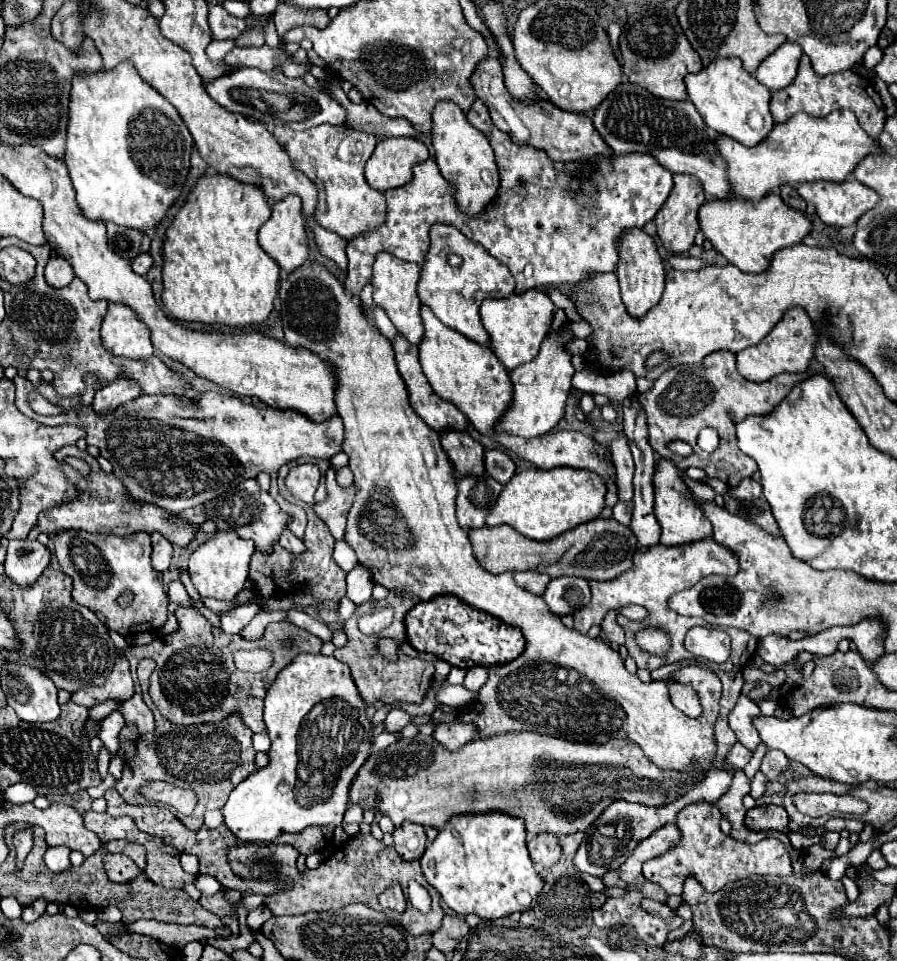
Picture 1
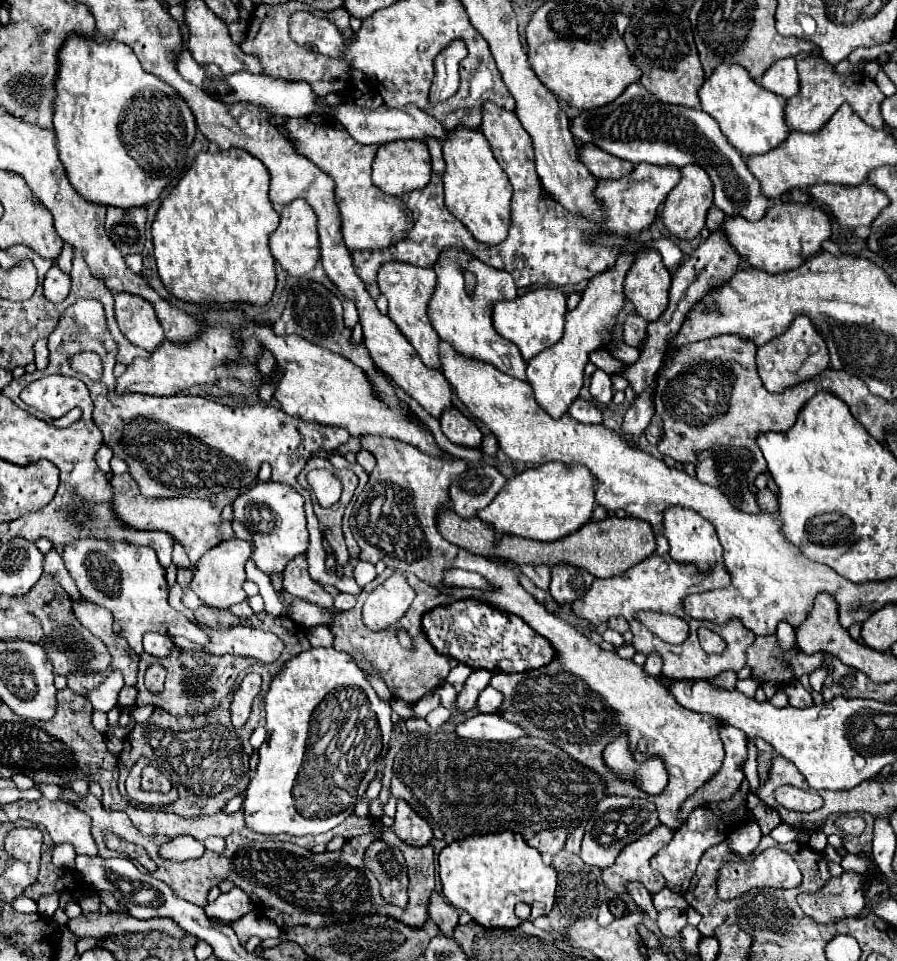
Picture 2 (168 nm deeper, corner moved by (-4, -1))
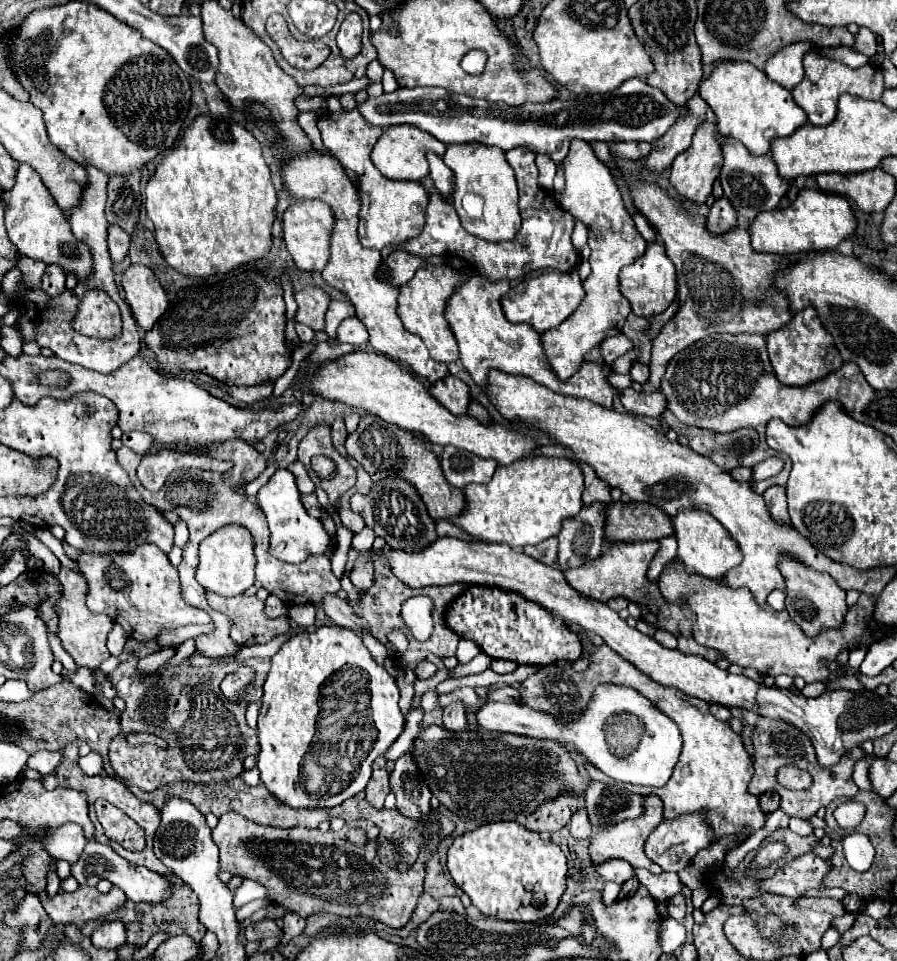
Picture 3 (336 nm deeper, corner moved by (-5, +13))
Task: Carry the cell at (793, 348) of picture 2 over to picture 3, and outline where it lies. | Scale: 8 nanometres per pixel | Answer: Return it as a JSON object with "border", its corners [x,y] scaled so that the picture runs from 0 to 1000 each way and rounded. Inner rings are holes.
{"border":[[[896,320],[883,331],[878,339],[856,348],[856,368],[865,393],[876,402],[899,402],[923,391],[941,379],[936,366],[930,362],[930,352],[916,339],[916,333],[912,331],[912,325],[907,320]]]}

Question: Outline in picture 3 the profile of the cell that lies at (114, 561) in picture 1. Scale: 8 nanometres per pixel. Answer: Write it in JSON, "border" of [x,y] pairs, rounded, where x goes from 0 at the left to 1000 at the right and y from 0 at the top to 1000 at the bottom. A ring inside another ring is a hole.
{"border":[[[161,566],[149,574],[134,576],[89,576],[89,593],[98,606],[98,633],[114,637],[132,647],[143,662],[154,668],[174,666],[181,656],[194,656],[207,649],[232,649],[232,637],[210,631],[201,620],[198,593],[190,587],[187,579],[172,566]]]}

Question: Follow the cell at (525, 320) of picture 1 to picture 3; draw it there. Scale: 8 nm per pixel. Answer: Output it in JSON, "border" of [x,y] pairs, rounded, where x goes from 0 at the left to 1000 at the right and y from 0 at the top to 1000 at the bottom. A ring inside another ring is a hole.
{"border":[[[611,283],[575,296],[560,310],[560,320],[569,335],[586,335],[595,343],[609,345],[613,341],[620,341],[624,335],[629,335],[644,320],[649,310],[651,310],[651,300],[644,283],[631,283],[631,285]]]}

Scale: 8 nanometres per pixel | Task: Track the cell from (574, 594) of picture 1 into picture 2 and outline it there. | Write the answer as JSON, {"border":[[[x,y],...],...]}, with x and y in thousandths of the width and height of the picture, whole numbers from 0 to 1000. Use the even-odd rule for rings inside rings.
{"border":[[[616,589],[614,591],[614,620],[621,629],[637,629],[643,622],[652,620],[657,608],[663,604],[654,593],[639,589]]]}

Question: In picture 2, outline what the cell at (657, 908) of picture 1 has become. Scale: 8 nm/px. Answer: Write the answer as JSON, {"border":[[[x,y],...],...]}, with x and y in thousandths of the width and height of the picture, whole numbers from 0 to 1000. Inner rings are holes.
{"border":[[[706,918],[706,920],[699,922],[699,926],[701,926],[701,932],[710,939],[710,943],[712,943],[726,957],[730,957],[730,955],[732,955],[732,947],[730,947],[728,937],[726,937],[726,930],[719,926],[719,922],[712,920],[712,918]]]}

